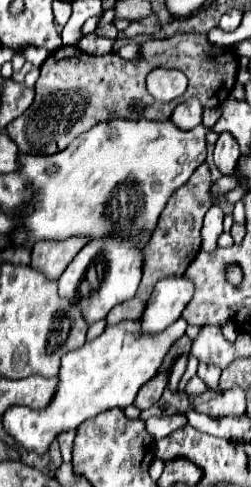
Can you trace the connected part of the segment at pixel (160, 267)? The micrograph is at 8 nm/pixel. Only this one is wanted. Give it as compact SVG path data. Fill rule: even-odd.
M203 163L191 177L189 181L179 187L167 207L163 209L161 217L159 217L159 225L153 233L151 243L147 245L147 255L145 255L145 265L143 265L143 279L139 285L139 291L133 299L117 305L115 309L111 309L111 313L107 315L107 325L115 325L123 319L139 319L147 307L147 301L151 297L151 291L155 287L155 283L167 275L183 275L185 269L189 267L191 259L195 259L195 255L201 249L201 227L203 227L203 217L209 211L209 207L213 207L217 203L217 199L211 195L211 175L209 175L209 167L207 163Z

